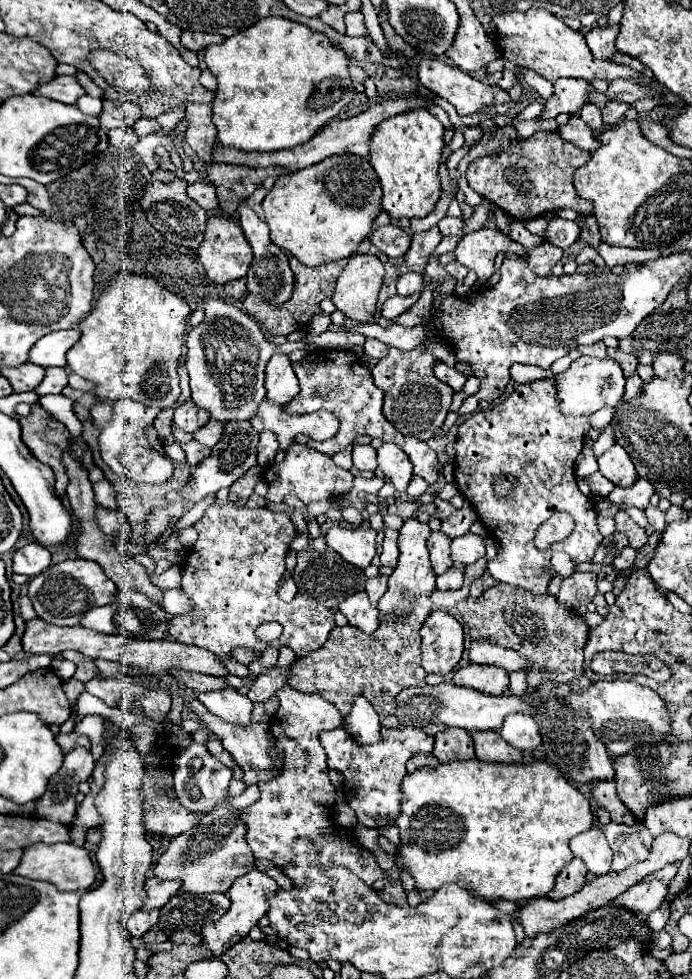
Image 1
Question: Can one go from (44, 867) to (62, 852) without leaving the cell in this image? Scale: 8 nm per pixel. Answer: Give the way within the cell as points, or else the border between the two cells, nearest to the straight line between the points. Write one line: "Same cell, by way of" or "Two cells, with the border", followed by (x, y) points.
Same cell, by way of (52, 860)

